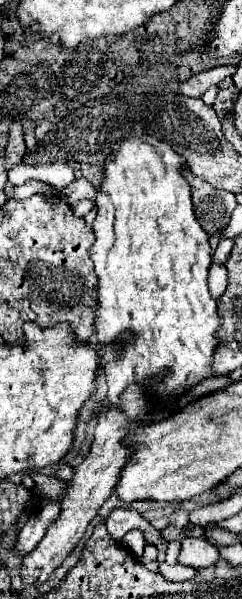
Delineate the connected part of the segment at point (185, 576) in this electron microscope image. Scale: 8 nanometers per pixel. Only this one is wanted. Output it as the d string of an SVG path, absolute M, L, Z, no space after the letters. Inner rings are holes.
M160 563L160 573L170 579L170 581L190 581L198 575L198 569L194 567L188 567L188 565L166 565L166 563Z

